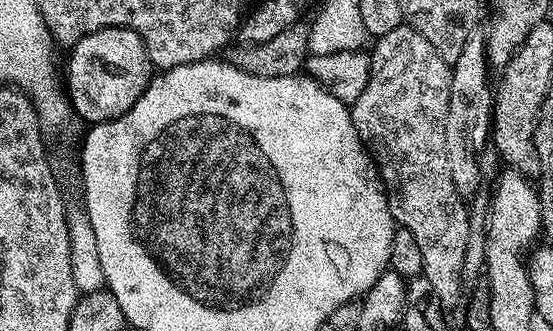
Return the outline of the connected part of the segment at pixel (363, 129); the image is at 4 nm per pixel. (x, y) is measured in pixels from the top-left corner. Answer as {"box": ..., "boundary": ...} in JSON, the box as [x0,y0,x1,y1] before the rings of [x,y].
{"box":[351,25,470,309],"boundary":[[[407,25],[390,29],[390,33],[379,36],[371,47],[372,75],[359,104],[351,108],[352,124],[360,134],[360,140],[368,148],[380,178],[384,180],[388,208],[393,220],[414,233],[414,241],[418,241],[418,249],[422,249],[423,274],[426,281],[430,281],[430,289],[434,289],[443,307],[452,309],[456,298],[464,291],[462,261],[466,261],[466,237],[470,237],[470,221],[469,204],[454,189],[454,181],[448,168],[448,154],[444,148],[444,122],[452,80],[450,66],[435,52],[433,45],[425,37]]]}

